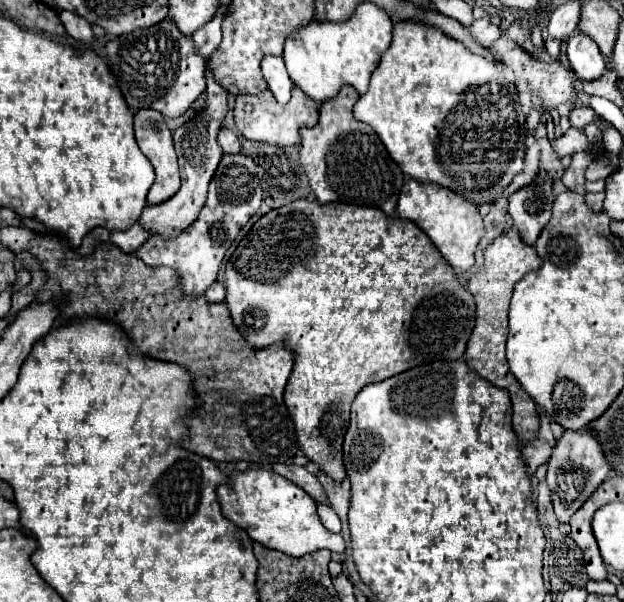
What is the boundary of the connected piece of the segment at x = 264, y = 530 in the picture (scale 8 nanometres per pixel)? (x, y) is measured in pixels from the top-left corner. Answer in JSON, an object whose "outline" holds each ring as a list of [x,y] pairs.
{"outline":[[[244,470],[232,472],[226,484],[218,486],[218,502],[222,506],[222,514],[234,522],[238,528],[246,530],[246,534],[260,542],[266,548],[280,550],[292,556],[304,556],[320,548],[328,548],[332,552],[342,554],[345,541],[340,534],[334,534],[324,528],[320,516],[316,514],[316,502],[308,496],[300,486],[278,476],[272,470]]]}

